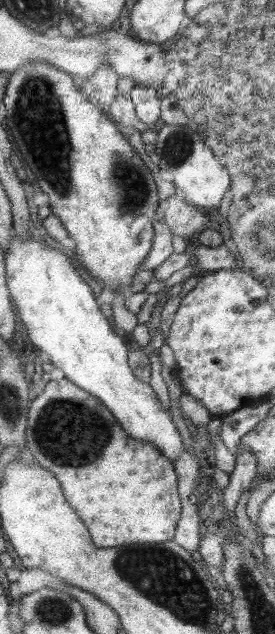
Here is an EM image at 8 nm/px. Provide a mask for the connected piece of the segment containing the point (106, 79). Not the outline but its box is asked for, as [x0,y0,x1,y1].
[83,64,118,111]

